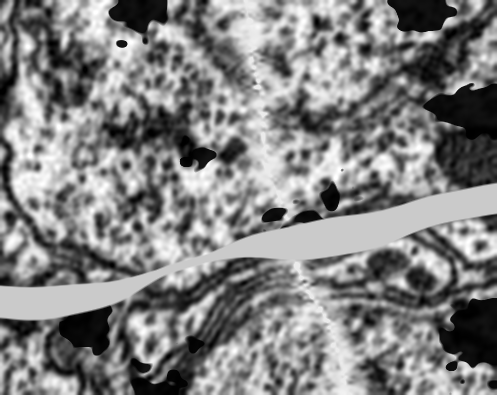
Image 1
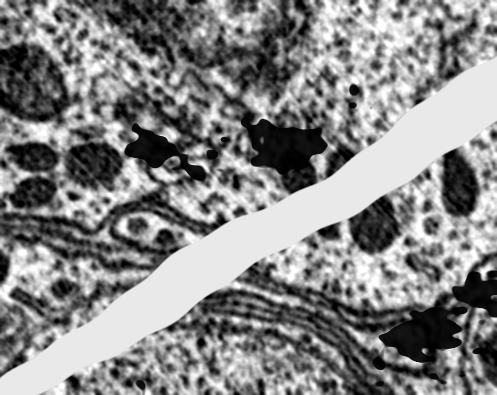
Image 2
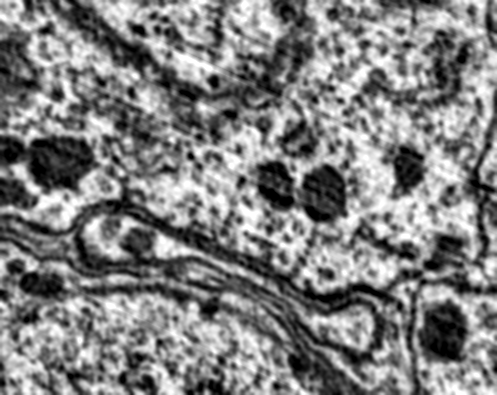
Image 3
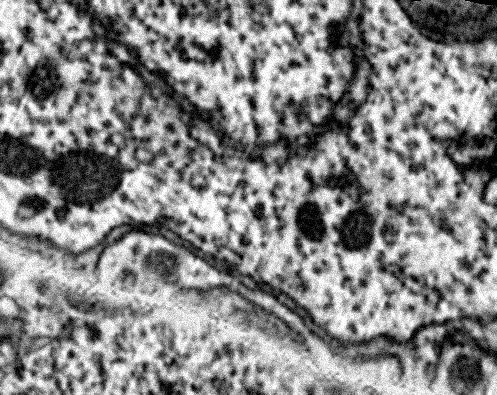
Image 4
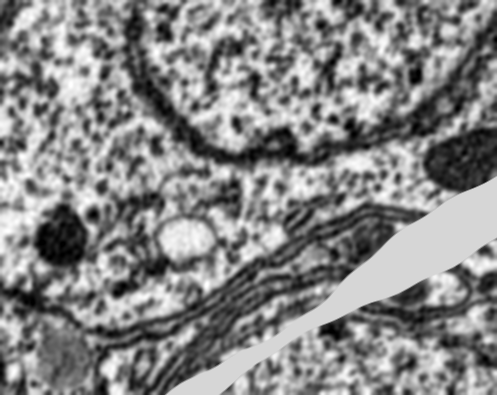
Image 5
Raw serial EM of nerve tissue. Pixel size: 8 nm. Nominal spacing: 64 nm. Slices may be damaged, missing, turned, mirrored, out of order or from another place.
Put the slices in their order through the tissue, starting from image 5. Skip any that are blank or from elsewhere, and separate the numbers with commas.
5, 1, 4, 3, 2

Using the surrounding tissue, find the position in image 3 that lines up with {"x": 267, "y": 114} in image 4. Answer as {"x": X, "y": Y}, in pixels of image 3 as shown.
{"x": 226, "y": 88}

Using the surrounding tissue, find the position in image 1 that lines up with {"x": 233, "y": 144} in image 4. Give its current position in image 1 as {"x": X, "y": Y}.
{"x": 324, "y": 101}

